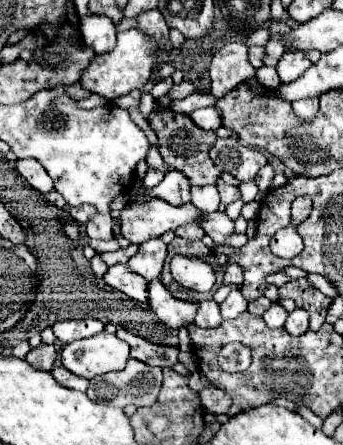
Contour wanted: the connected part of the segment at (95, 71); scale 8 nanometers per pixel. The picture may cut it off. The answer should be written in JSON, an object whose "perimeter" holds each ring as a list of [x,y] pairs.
{"perimeter":[[[139,29],[119,31],[115,49],[105,53],[105,55],[95,55],[89,61],[89,67],[85,67],[85,73],[81,73],[81,79],[79,79],[81,87],[91,91],[91,93],[97,93],[97,95],[101,95],[109,101],[113,101],[117,97],[123,97],[133,89],[141,89],[147,83],[147,79],[151,77],[153,67],[159,61],[169,57],[165,51],[159,51],[157,55],[153,55],[151,53],[153,47],[157,47],[157,43],[151,37],[147,37],[145,33],[141,33]]]}

